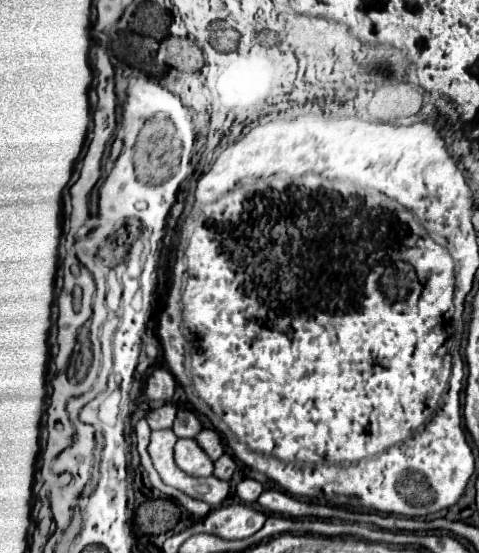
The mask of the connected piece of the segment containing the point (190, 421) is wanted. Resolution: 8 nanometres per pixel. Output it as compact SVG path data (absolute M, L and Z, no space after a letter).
M180 409L180 411L176 413L172 431L174 431L180 439L192 439L192 437L196 437L196 433L198 433L200 429L202 429L202 425L200 425L198 417L196 417L192 411Z

